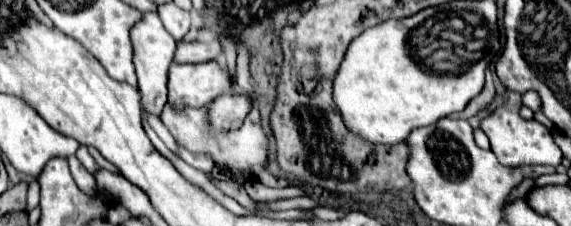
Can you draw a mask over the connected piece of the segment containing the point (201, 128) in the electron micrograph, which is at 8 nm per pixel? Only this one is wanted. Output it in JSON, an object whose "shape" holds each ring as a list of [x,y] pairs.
{"shape":[[[170,102],[164,106],[162,112],[162,122],[174,136],[178,144],[182,144],[186,150],[192,154],[208,154],[212,156],[214,164],[226,168],[226,170],[240,170],[242,174],[252,172],[256,174],[268,164],[268,136],[260,124],[260,112],[254,106],[254,110],[248,114],[244,124],[234,130],[234,132],[224,132],[224,130],[214,130],[210,120],[208,120],[208,108],[174,108]]]}

